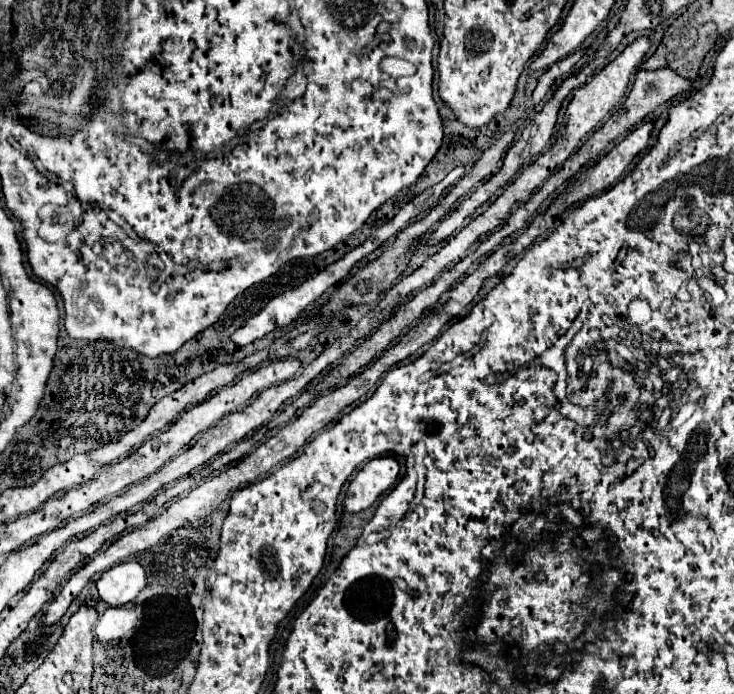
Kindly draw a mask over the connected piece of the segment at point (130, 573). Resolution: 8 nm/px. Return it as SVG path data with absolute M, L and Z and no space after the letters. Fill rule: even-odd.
M122 562L106 570L96 582L100 598L110 606L124 606L132 602L146 586L144 568L138 562Z

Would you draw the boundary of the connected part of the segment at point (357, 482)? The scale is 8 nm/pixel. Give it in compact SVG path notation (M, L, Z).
M394 456L372 458L348 484L344 496L344 508L348 512L360 512L370 508L398 478L400 464Z

